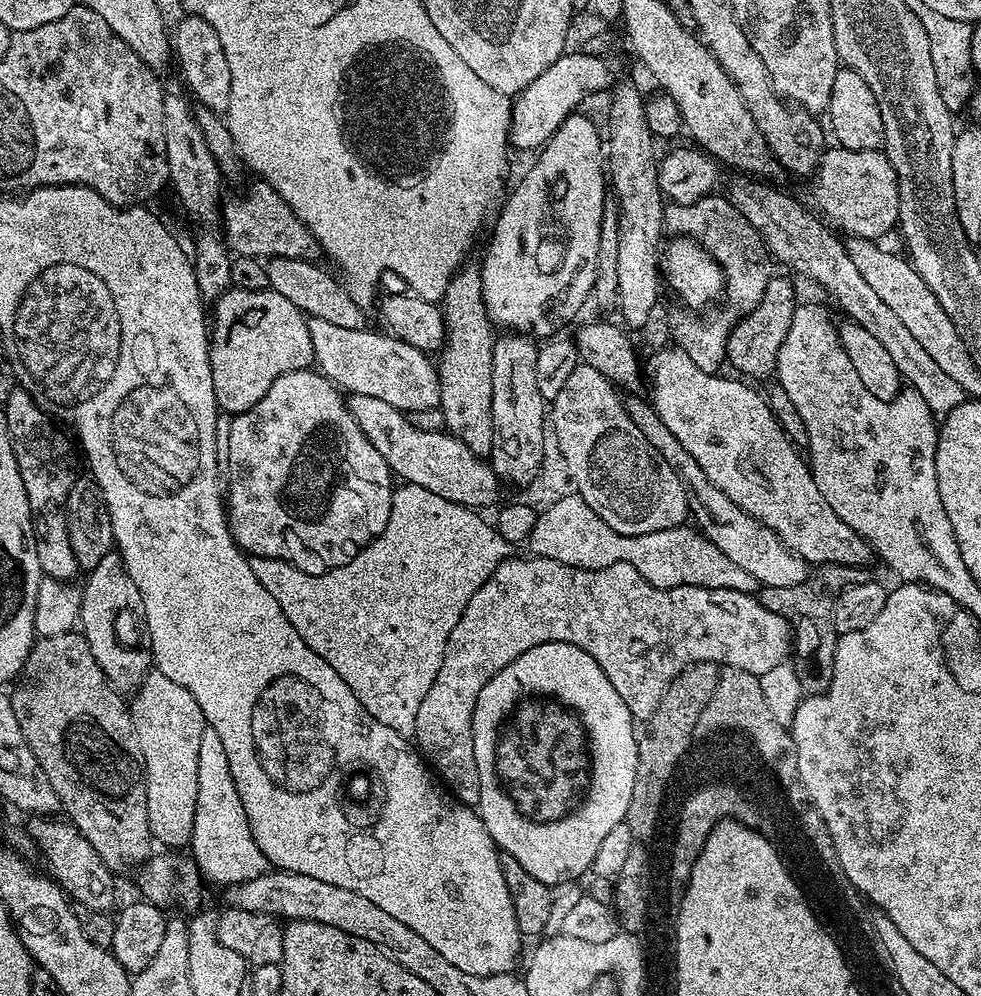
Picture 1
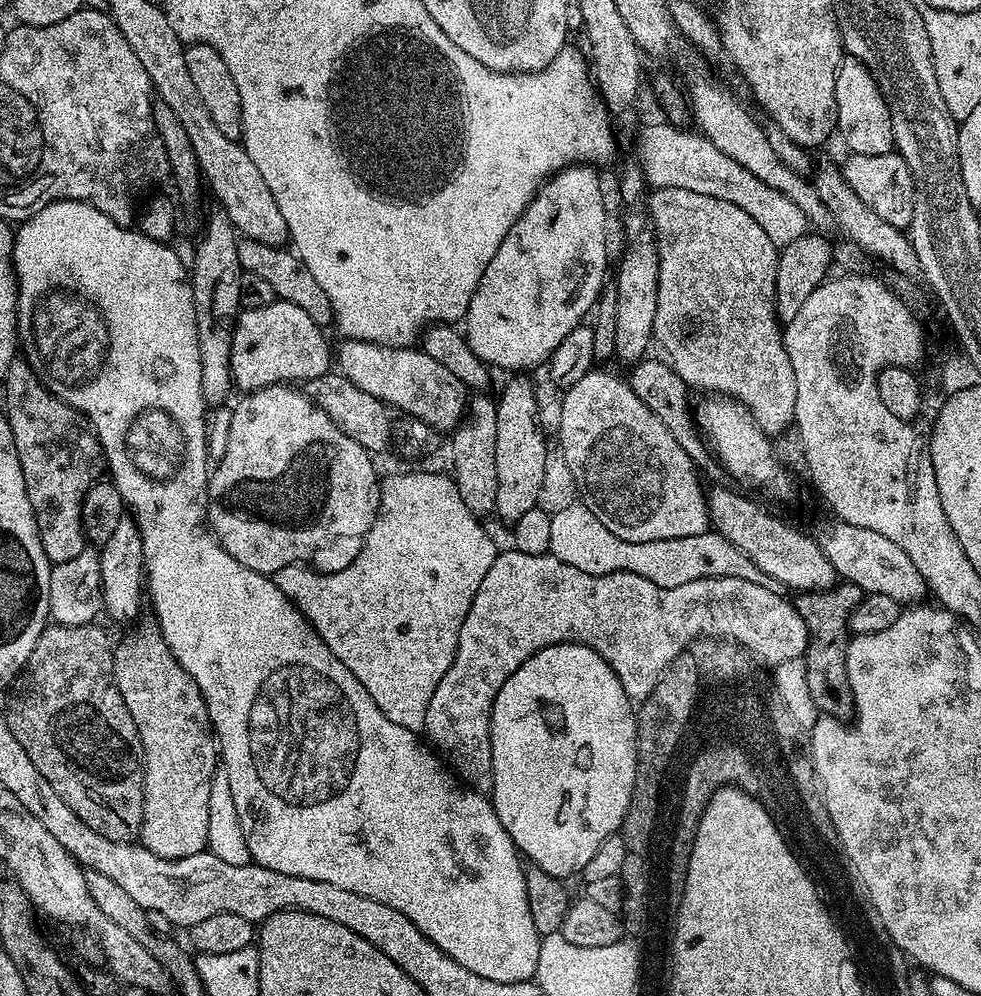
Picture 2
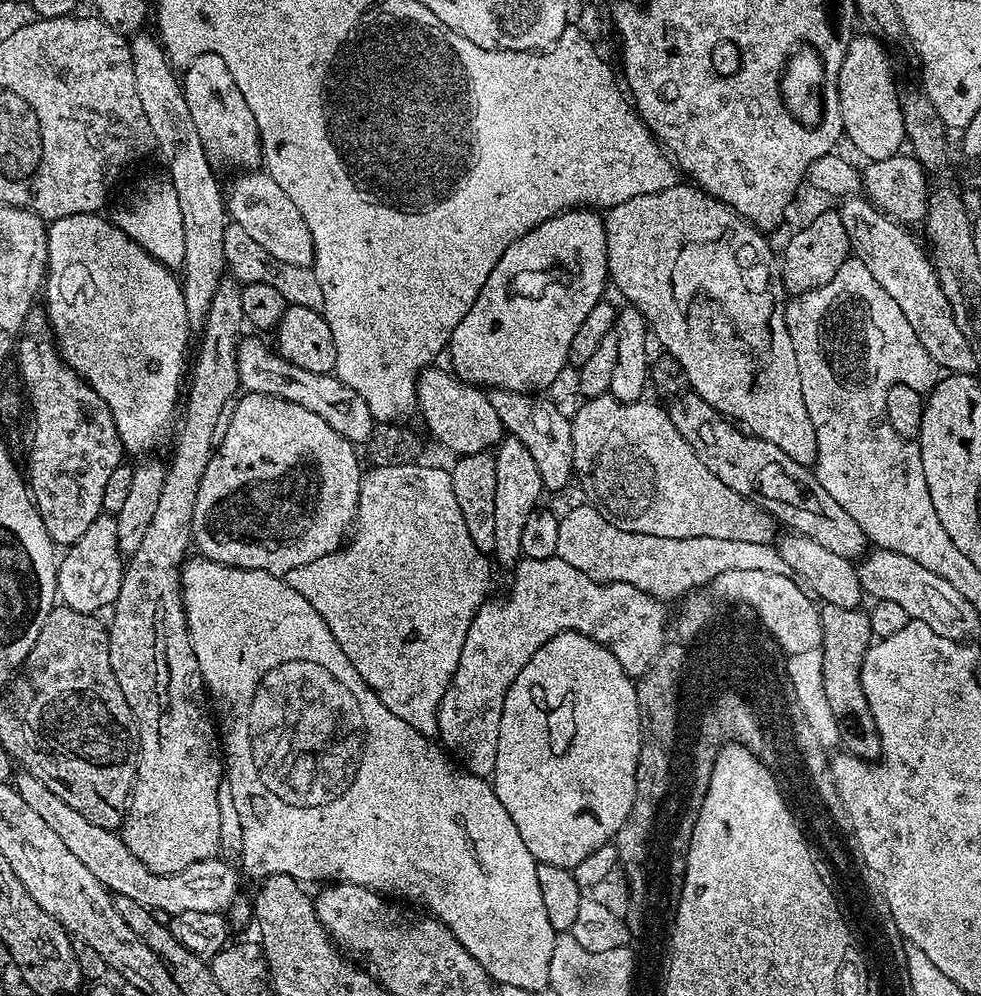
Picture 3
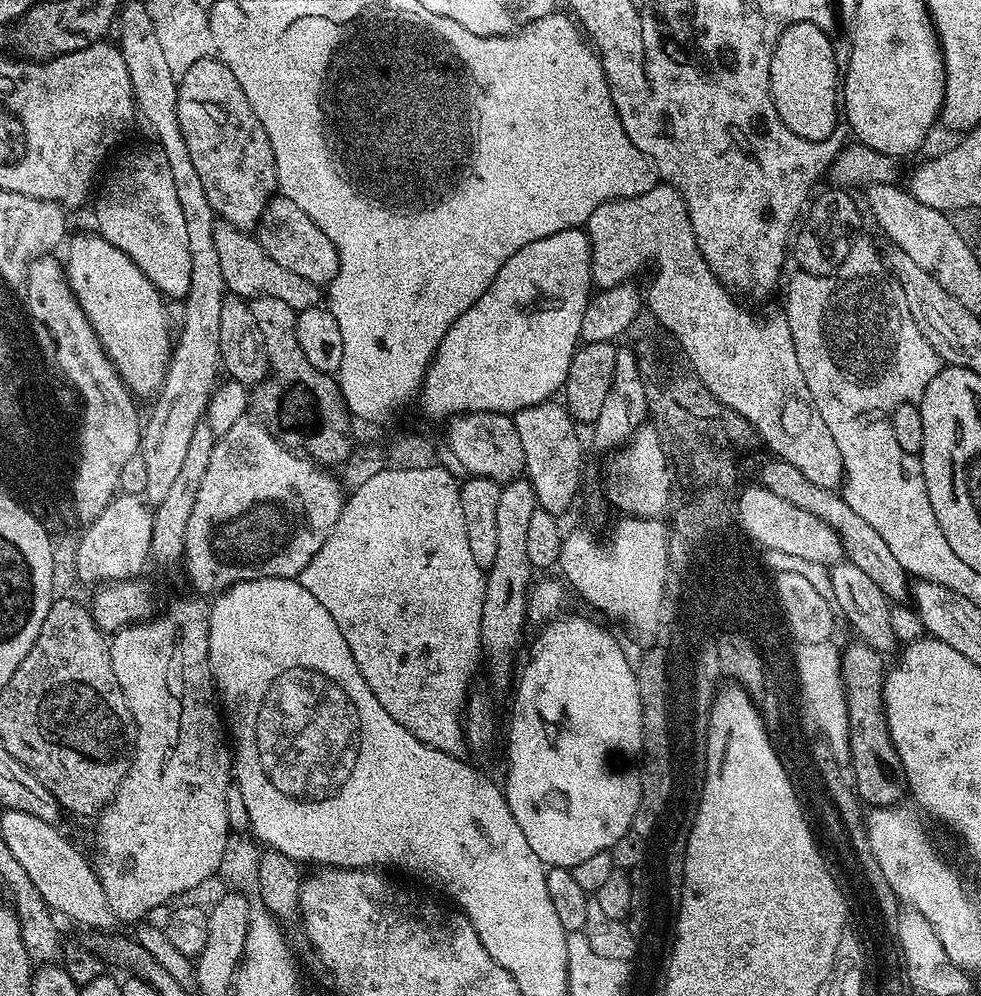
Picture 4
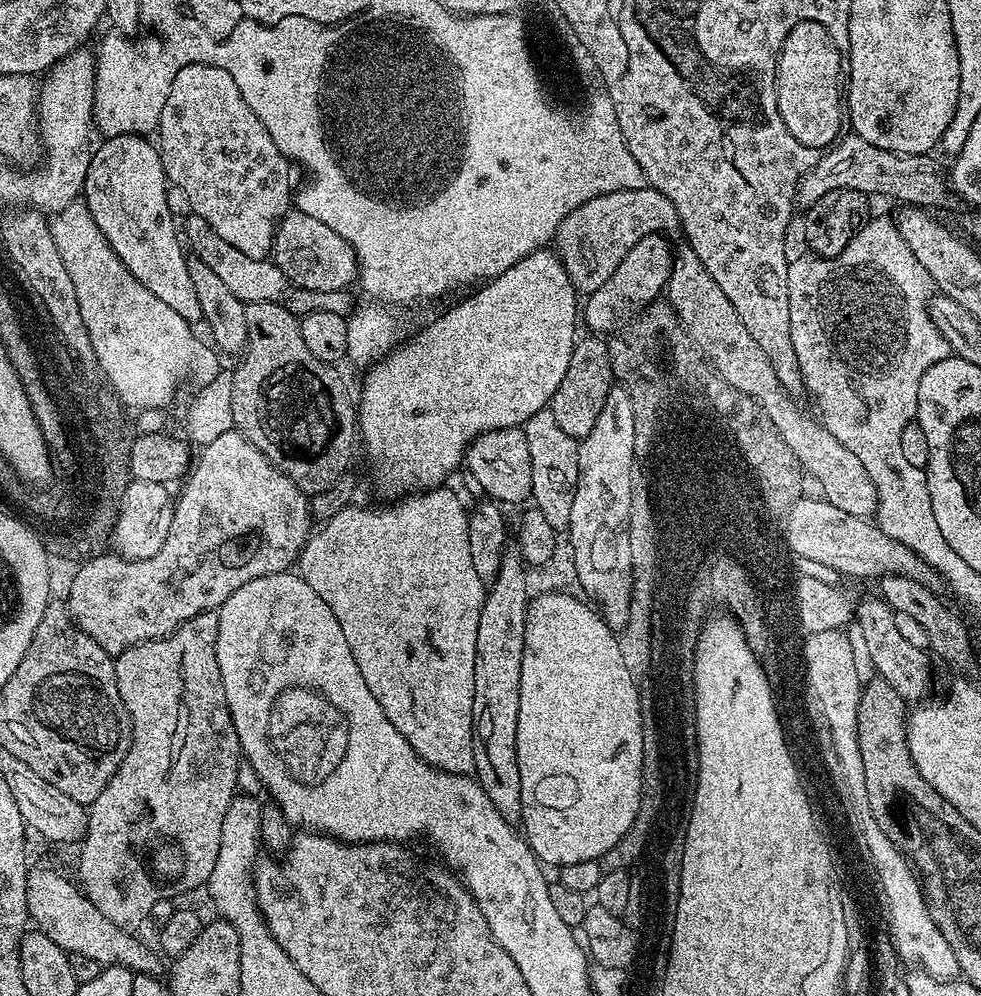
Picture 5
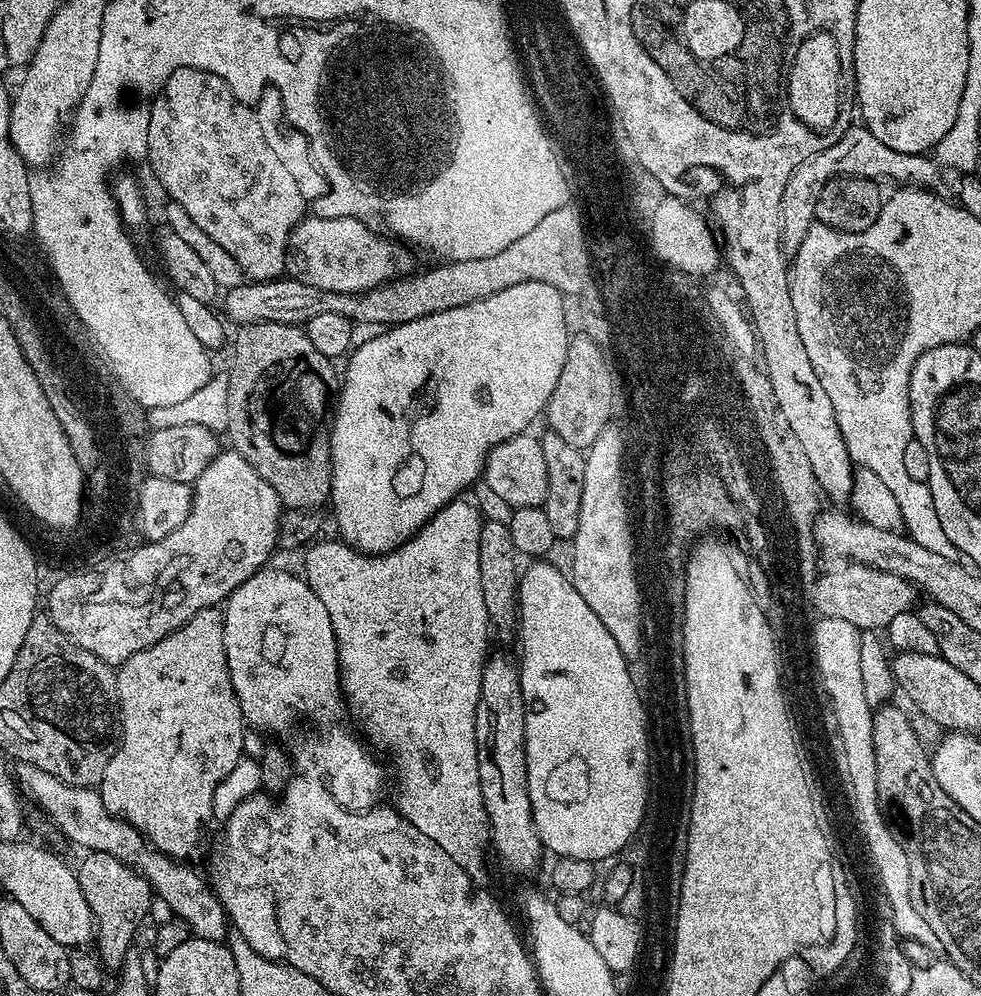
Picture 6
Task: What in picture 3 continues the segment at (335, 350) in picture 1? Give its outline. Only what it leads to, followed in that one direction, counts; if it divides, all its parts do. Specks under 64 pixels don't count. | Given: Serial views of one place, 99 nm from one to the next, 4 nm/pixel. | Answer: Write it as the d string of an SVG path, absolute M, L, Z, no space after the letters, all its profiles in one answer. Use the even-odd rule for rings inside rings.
M429 366L420 374L416 389L419 419L424 419L432 436L457 457L469 456L495 449L505 439L504 423L490 406L488 392L466 384L447 367Z

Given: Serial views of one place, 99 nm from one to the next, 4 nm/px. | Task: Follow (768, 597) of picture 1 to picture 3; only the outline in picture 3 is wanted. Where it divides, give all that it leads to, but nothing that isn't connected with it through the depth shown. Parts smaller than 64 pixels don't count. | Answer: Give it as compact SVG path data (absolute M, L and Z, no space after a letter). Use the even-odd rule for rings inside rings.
M824 604L820 608L820 625L822 687L826 690L826 702L830 702L830 710L840 724L840 742L843 751L863 760L875 762L880 759L880 739L874 726L874 714L870 714L870 702L866 702L866 694L860 681L860 667L864 655L868 652L868 645L874 640L868 612L859 607L843 609L841 606Z

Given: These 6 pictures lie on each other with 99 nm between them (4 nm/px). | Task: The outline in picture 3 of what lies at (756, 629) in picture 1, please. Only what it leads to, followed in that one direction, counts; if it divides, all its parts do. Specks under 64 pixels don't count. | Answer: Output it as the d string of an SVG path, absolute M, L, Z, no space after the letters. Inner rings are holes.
M559 554L550 558L521 559L520 563L516 565L511 573L511 576L512 585L509 586L508 593L501 600L495 600L495 598L485 600L484 604L476 612L474 622L470 624L470 630L466 632L466 642L462 644L462 658L458 660L458 670L450 682L450 686L446 690L438 710L439 743L451 753L456 763L465 772L485 778L490 778L494 774L494 766L498 762L498 722L502 722L502 706L504 705L506 694L510 690L514 678L518 678L518 674L522 674L522 666L526 666L526 662L530 662L530 658L534 658L534 654L538 654L538 650L542 650L542 646L546 646L546 642L550 642L550 638L554 638L560 632L586 634L586 638L606 646L606 650L610 650L610 654L614 654L614 658L618 658L618 666L622 666L622 670L626 670L626 674L633 678L639 678L646 674L649 666L652 665L653 660L656 659L656 656L662 651L666 643L664 627L668 624L668 612L664 608L667 607L657 600L656 597L646 594L634 586L629 584L602 584L598 580L592 580L586 574L582 574L582 570L574 570L574 566L570 566L570 562L562 562ZM771 568L726 570L726 574L718 574L718 578L712 580L710 588L729 605L757 608L778 647L788 656L819 648L822 626L817 601L791 575L783 576L778 571Z

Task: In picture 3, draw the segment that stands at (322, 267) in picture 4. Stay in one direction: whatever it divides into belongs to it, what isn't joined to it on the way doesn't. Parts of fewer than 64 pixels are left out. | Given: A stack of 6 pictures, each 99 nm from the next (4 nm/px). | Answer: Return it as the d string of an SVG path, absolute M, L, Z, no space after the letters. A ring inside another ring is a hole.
M248 170L237 176L240 177L226 188L229 217L240 224L242 230L246 230L246 234L250 234L250 238L254 238L258 246L262 246L262 250L274 254L278 262L290 262L290 266L309 267L314 258L314 238L310 238L310 226L306 226L306 218L302 218L298 206L294 206L294 202L286 198L286 190L282 190L282 186L278 186L278 182L274 182L274 178L270 178L263 170Z

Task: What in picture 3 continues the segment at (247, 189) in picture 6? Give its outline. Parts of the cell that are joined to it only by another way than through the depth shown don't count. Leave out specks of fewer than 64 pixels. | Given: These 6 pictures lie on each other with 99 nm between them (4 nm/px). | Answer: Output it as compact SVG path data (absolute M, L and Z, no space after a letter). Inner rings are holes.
M198 54L198 58L183 69L182 87L186 106L190 106L190 118L194 118L198 138L202 138L202 146L208 151L213 165L240 168L236 170L259 169L262 157L254 110L246 106L246 98L242 98L242 90L238 90L238 82L234 82L230 66L226 66L218 54Z

